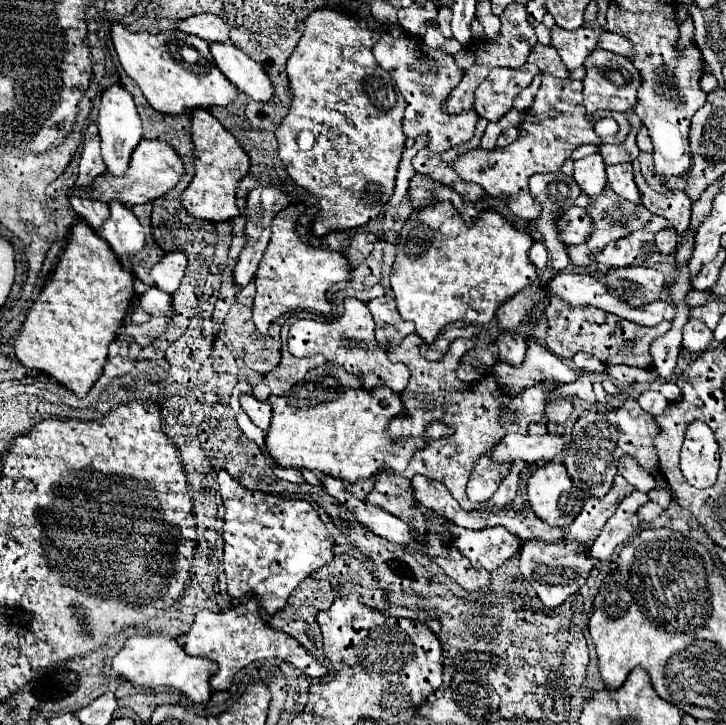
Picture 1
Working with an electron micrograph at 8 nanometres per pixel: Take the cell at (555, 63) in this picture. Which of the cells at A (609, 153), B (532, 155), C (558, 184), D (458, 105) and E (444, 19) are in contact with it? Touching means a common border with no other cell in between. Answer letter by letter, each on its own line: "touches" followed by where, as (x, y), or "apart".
A: apart
B: touches (554, 75)
C: apart
D: touches (531, 50)
E: apart

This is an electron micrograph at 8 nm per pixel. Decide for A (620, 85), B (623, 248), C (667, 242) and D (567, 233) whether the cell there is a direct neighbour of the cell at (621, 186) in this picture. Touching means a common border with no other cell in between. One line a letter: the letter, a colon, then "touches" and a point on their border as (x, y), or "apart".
A: apart
B: apart
C: apart
D: apart

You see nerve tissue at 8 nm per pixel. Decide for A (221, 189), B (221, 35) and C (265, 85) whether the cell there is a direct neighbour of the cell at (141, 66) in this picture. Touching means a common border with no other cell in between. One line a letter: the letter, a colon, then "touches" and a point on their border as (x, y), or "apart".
A: touches (198, 108)
B: touches (193, 35)
C: touches (219, 69)

